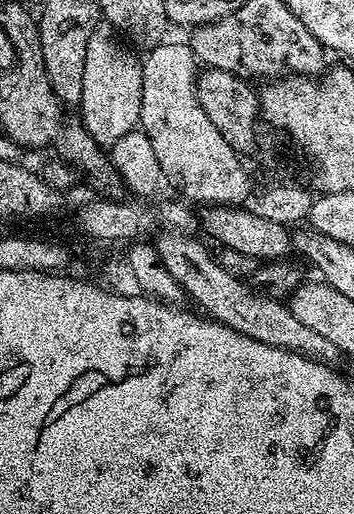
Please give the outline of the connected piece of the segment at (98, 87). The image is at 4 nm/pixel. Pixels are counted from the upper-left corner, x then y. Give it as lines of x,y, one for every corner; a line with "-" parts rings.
106,20
100,21
89,40
79,112
86,130
104,148
136,129
139,123
144,76
142,59
134,52
137,53

